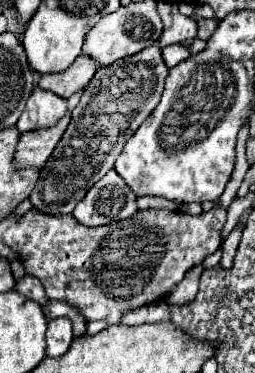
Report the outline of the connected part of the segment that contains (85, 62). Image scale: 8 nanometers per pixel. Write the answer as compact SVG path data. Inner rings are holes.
M81 53L67 71L57 73L57 75L41 75L39 87L49 89L63 99L69 99L73 93L77 93L79 89L85 89L89 85L89 81L93 79L93 75L99 67L101 65L97 65L97 61L93 61L89 55Z

